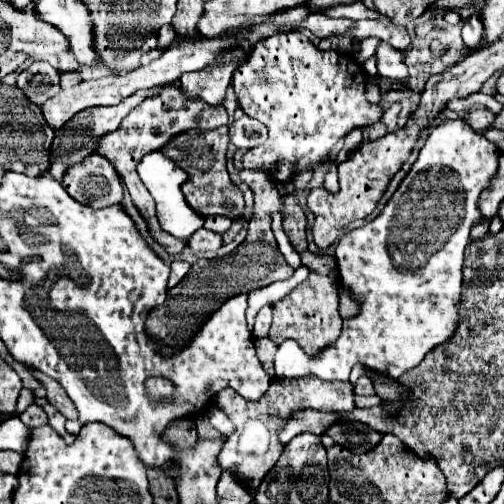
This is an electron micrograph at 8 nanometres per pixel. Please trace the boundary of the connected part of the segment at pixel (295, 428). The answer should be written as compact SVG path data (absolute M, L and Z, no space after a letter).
M311 409L297 411L297 413L291 415L291 419L287 421L287 425L279 429L279 441L283 445L287 445L299 433L323 435L323 431L329 425L337 423L339 419L343 419L341 413L323 413L323 411L311 411Z

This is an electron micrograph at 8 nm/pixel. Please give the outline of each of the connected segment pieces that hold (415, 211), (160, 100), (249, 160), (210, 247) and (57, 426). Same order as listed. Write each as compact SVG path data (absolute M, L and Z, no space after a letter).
M461 119L445 121L435 127L419 151L419 159L393 193L381 215L361 229L351 231L337 243L335 259L339 265L341 285L361 301L361 313L349 321L343 321L341 337L329 345L329 349L317 353L317 357L305 357L303 349L295 341L285 341L277 347L275 375L277 377L305 377L309 373L325 381L349 381L351 367L363 363L365 367L399 379L409 369L417 367L423 357L441 343L447 343L459 327L459 303L463 283L463 251L469 243L469 229L473 221L481 221L477 213L477 197L485 185L489 185L493 173L497 173L499 149L495 143L477 135Z
M175 83L175 85L165 85L159 97L145 99L139 107L135 107L121 121L117 131L107 133L107 135L103 135L99 139L99 145L97 145L95 153L105 157L107 161L111 161L111 165L115 165L115 171L119 173L119 177L123 179L123 183L127 185L127 189L131 193L133 205L137 207L141 217L147 221L151 237L159 245L163 245L169 255L179 255L185 249L187 239L177 239L177 237L173 237L173 235L169 235L169 233L165 233L161 229L161 225L159 225L159 221L155 217L155 201L153 201L153 197L149 195L149 191L141 191L143 187L141 187L141 179L137 175L137 163L141 161L143 155L147 155L151 151L161 151L179 133L185 133L189 129L211 131L211 129L217 129L221 125L227 125L227 111L225 111L223 105L209 107L209 105L201 105L201 101L185 101L185 97L181 97L181 89L177 89L177 83Z
M303 33L271 35L255 43L249 59L237 67L233 89L239 97L245 115L259 119L269 129L269 139L251 149L245 159L245 169L269 169L275 181L291 181L297 173L319 165L331 147L355 127L367 127L381 119L381 109L365 99L365 69L351 55L317 49Z
M197 229L191 237L189 237L189 247L193 251L215 251L223 245L221 235L207 231L207 229Z
M43 405L43 411L45 411L47 417L49 417L49 425L51 425L57 433L61 433L61 435L65 437L65 441L75 441L75 437L65 431L65 417L63 417L57 409L53 409L51 405Z

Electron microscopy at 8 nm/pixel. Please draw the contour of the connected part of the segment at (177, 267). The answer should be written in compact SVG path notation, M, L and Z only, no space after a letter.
M173 261L171 263L171 277L169 277L169 287L175 287L189 271L189 263L185 261Z

